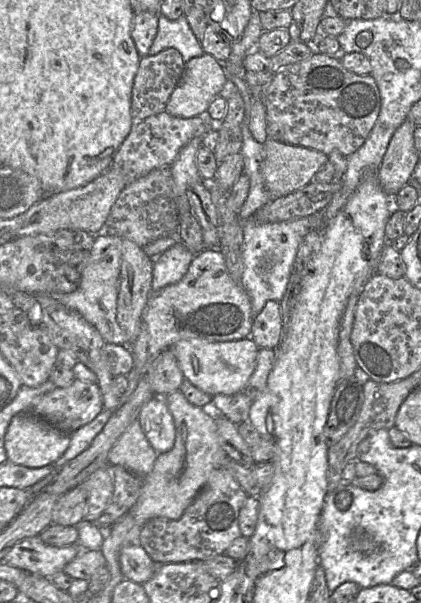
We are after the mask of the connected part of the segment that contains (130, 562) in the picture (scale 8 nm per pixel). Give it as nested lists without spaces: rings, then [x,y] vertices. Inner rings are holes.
[[[139,543],[121,549],[119,564],[124,579],[139,584],[147,582],[158,566]]]

